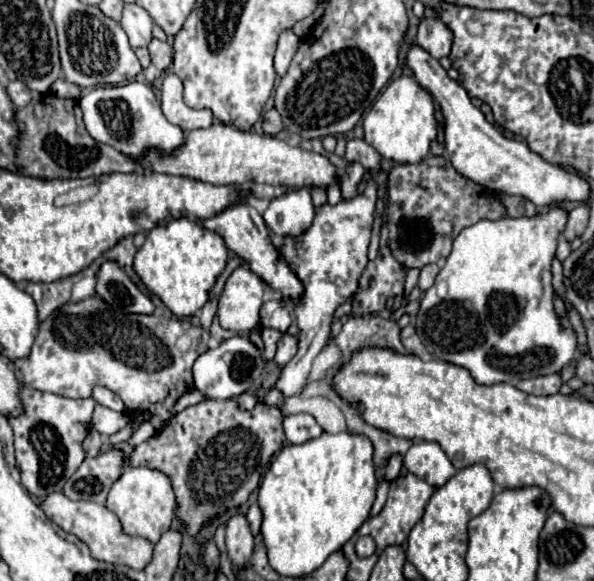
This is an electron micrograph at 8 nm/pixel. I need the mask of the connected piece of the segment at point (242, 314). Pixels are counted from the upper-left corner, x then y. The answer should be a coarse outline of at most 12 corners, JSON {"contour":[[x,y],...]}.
{"contour":[[246,265],[226,281],[220,325],[248,333],[258,327],[264,281]]}

